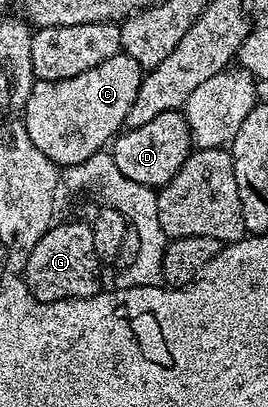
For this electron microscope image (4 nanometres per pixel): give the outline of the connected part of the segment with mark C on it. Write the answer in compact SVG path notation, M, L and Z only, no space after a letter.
M121 53L102 61L102 65L94 65L94 69L86 69L86 73L78 73L78 77L58 81L37 79L22 108L30 141L60 169L94 157L94 153L105 150L124 127L126 113L130 113L130 105L134 105L134 97L138 97L141 78L138 61Z

